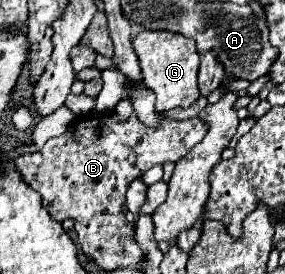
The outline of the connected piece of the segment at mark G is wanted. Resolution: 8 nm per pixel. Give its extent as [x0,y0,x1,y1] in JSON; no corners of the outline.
[133,31,199,113]

